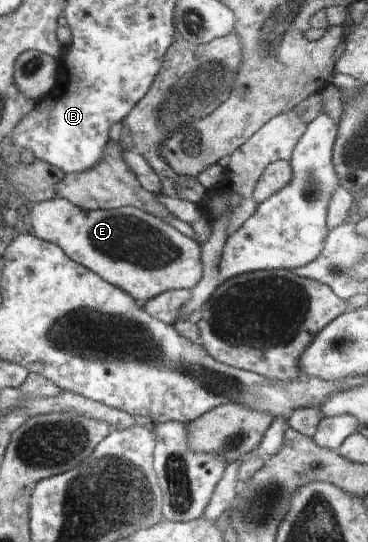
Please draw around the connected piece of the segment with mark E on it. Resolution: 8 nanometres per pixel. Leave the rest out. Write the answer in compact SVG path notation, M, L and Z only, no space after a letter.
M52 196L29 207L27 222L36 237L55 243L70 259L123 289L138 303L168 290L192 289L202 277L199 243L134 206L86 211L67 199Z

